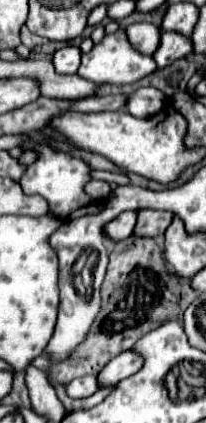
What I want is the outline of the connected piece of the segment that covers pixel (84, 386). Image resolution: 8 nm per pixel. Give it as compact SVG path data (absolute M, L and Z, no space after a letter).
M86 375L86 377L78 377L74 381L70 381L66 385L66 393L70 397L90 397L98 391L98 377L96 375Z

